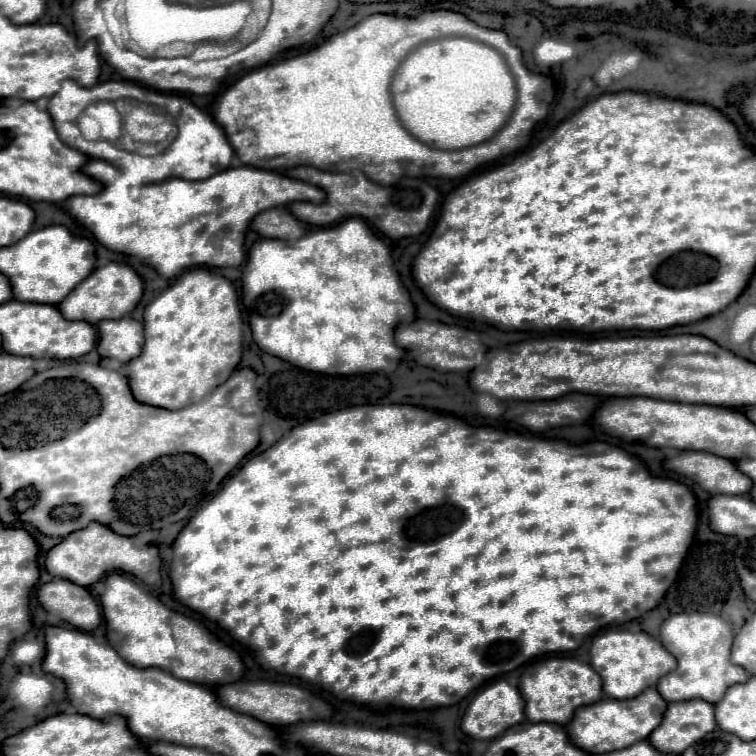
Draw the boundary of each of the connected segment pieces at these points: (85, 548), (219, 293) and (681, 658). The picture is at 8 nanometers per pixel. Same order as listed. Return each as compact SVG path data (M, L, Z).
M91 523L85 529L79 529L75 533L69 533L67 537L63 537L61 543L51 547L45 555L47 573L51 573L55 577L63 577L63 579L67 579L75 585L83 585L83 587L99 581L103 573L117 571L117 569L133 573L139 579L145 579L147 585L157 587L161 583L159 565L161 565L161 561L159 561L157 547L153 547L153 545L135 547L131 537L119 537L117 533L111 533L111 529L107 529L105 525L95 525L95 523Z
M193 269L179 277L169 289L155 297L143 309L143 327L145 327L145 345L141 355L125 363L125 377L133 399L151 407L163 409L183 409L209 393L213 393L227 377L233 373L241 361L241 335L243 321L237 305L237 293L231 281L221 275L215 275L207 269Z
M675 613L667 617L659 629L663 647L677 659L677 669L661 677L657 683L657 693L665 701L687 701L703 699L715 703L723 697L725 689L747 681L747 671L729 661L733 633L725 619L715 613Z

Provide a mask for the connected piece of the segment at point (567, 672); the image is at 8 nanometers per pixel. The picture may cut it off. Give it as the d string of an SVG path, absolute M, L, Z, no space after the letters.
M552 656L529 665L519 679L519 693L525 701L525 717L531 723L557 723L567 725L577 707L591 705L603 697L599 689L599 675L591 665L571 657Z

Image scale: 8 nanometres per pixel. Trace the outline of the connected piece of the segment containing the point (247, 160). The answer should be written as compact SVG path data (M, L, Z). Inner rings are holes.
M423 11L419 17L409 19L403 15L369 15L351 29L331 37L323 45L285 59L275 65L265 65L259 69L253 69L245 75L241 75L235 83L227 87L221 95L215 97L213 101L213 121L223 127L225 137L229 145L233 147L235 155L241 159L243 165L255 167L255 169L289 169L297 165L309 165L317 167L323 171L333 171L333 173L343 173L343 171L363 171L367 179L381 183L381 185L393 185L401 177L465 177L473 173L477 167L497 161L521 147L525 147L531 139L531 129L537 121L541 121L547 115L549 103L553 101L555 89L549 77L543 77L539 73L527 71L521 59L521 51L509 43L509 37L503 31L495 29L485 29L469 21L467 17L453 13L453 11ZM445 37L467 37L479 43L485 43L499 51L505 61L509 71L515 77L515 87L517 87L517 101L513 107L511 117L507 123L487 141L457 149L457 151L445 151L445 149L435 149L425 145L423 141L415 139L399 121L393 101L391 101L391 79L401 65L401 61L421 47L423 43L445 39Z

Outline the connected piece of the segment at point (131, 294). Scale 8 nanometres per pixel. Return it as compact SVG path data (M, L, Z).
M107 263L105 267L97 267L87 279L83 279L57 305L57 309L69 321L87 321L87 323L95 325L103 319L119 319L119 317L129 315L133 311L133 307L139 303L141 295L143 295L143 281L129 265Z

